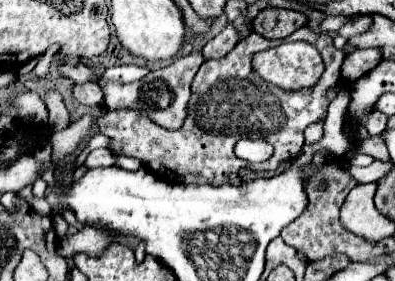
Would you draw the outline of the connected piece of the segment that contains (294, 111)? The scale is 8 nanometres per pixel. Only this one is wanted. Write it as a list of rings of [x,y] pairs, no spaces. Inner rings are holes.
[[[309,26],[299,28],[291,36],[280,40],[269,40],[263,38],[263,36],[257,38],[257,34],[251,32],[225,58],[207,60],[207,62],[201,64],[201,68],[199,68],[199,72],[193,80],[193,86],[191,86],[193,94],[191,94],[191,102],[189,102],[189,112],[187,112],[187,118],[185,118],[185,122],[179,130],[165,130],[165,128],[157,126],[155,122],[151,122],[147,116],[143,116],[137,110],[117,110],[117,112],[103,110],[97,118],[97,126],[99,126],[101,134],[111,138],[111,150],[115,154],[133,156],[133,158],[141,160],[143,166],[147,166],[159,178],[177,180],[177,182],[185,182],[185,184],[241,184],[241,176],[237,174],[239,168],[249,166],[253,170],[275,172],[281,162],[291,162],[293,158],[297,158],[297,154],[303,148],[303,130],[309,124],[313,124],[317,120],[323,120],[325,114],[327,114],[329,104],[343,90],[343,82],[341,82],[343,80],[341,78],[343,60],[345,60],[345,54],[333,46],[333,36],[325,34],[325,32],[315,32]],[[300,40],[311,42],[317,50],[321,50],[321,56],[323,56],[323,62],[325,62],[325,72],[323,72],[323,78],[321,78],[319,86],[287,92],[287,90],[281,90],[273,84],[269,84],[269,82],[263,82],[263,80],[259,80],[259,76],[255,76],[255,72],[251,70],[251,59],[255,53],[268,50],[283,42]],[[239,138],[261,138],[261,140],[269,142],[273,146],[273,156],[265,162],[259,162],[259,164],[249,164],[247,160],[237,158],[233,154],[233,146]]]

